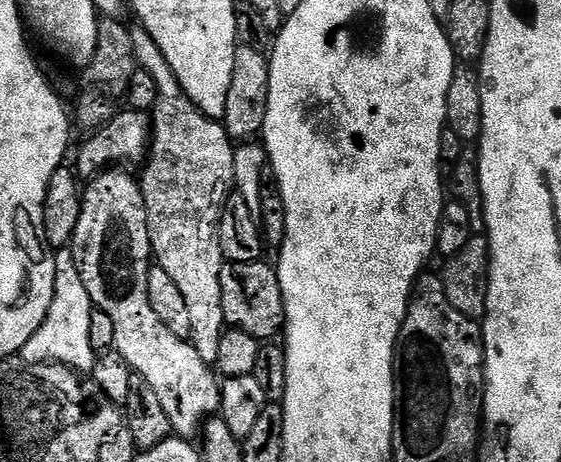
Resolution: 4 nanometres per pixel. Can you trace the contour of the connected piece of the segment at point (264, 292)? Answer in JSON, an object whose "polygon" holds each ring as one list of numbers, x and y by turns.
{"polygon":[[268,261,231,262,221,267,219,288,223,288,223,316,234,330,242,330,259,340,273,340,285,329,285,305,279,276]]}

